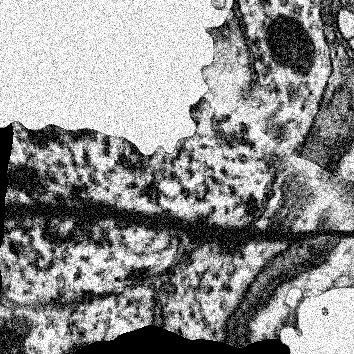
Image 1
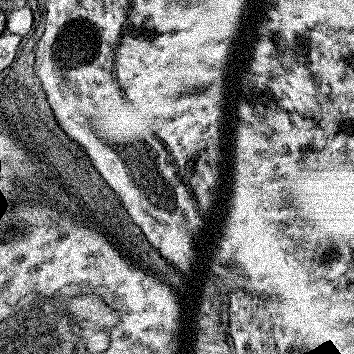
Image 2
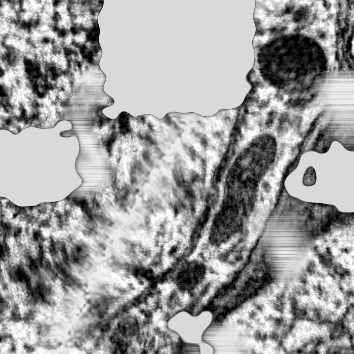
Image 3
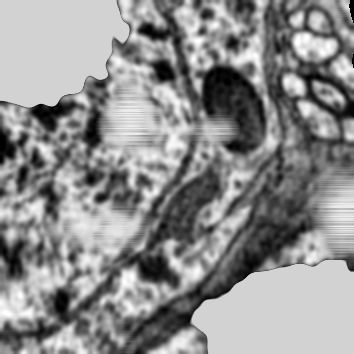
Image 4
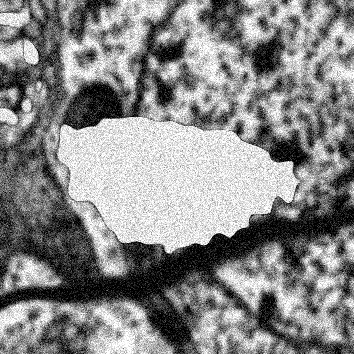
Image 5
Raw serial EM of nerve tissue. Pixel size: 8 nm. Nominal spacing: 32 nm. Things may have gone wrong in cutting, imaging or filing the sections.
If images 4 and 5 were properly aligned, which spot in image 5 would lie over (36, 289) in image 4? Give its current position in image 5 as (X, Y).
(264, 269)

